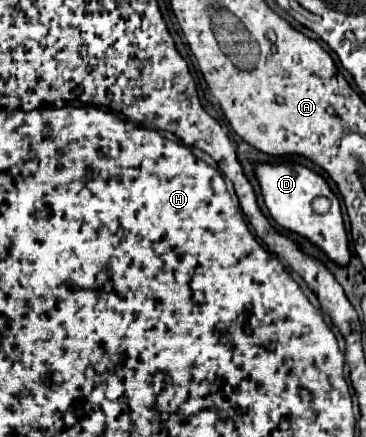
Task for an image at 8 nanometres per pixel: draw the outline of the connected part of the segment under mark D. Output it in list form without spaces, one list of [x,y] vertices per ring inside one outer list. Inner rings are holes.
[[[278,158],[276,162],[258,162],[254,164],[254,174],[256,180],[262,188],[262,196],[266,202],[266,208],[270,212],[270,216],[284,228],[308,238],[312,244],[320,246],[328,258],[332,258],[334,262],[346,266],[350,260],[350,252],[348,252],[348,238],[346,238],[346,230],[344,230],[344,220],[342,220],[342,212],[340,212],[340,204],[338,198],[332,194],[328,182],[314,170],[302,166],[300,162],[288,160],[288,158]],[[316,196],[326,196],[330,198],[332,206],[328,210],[328,214],[318,216],[312,212],[312,200]]]

